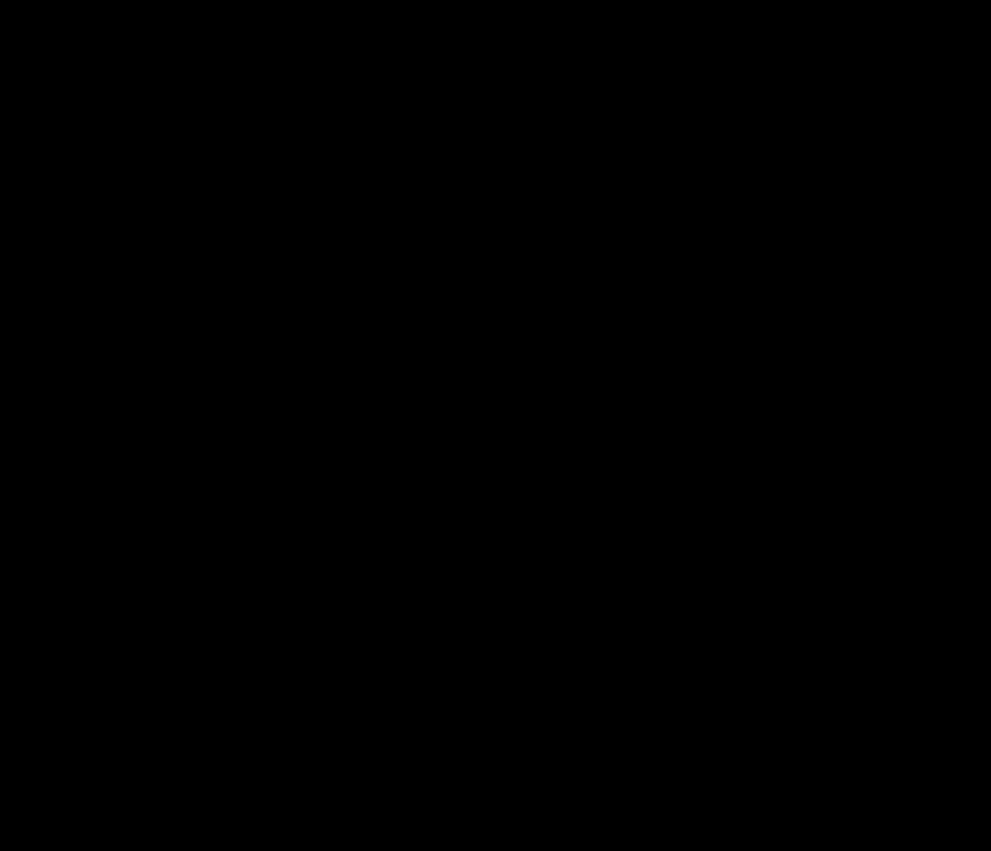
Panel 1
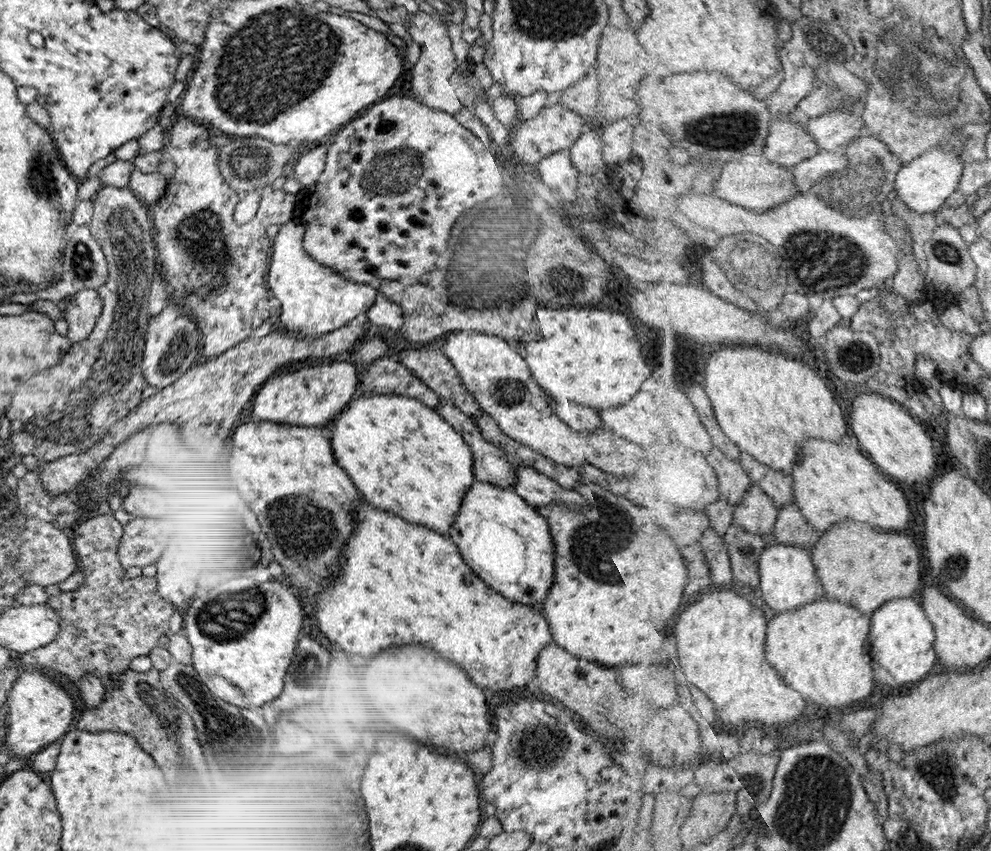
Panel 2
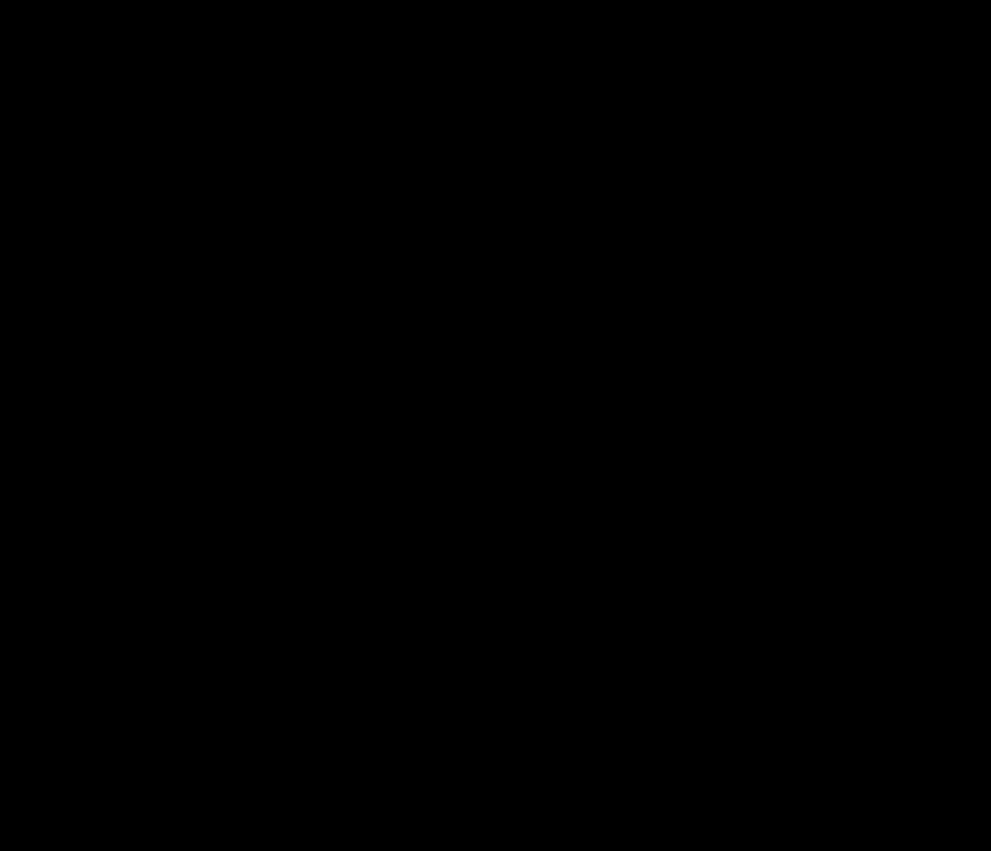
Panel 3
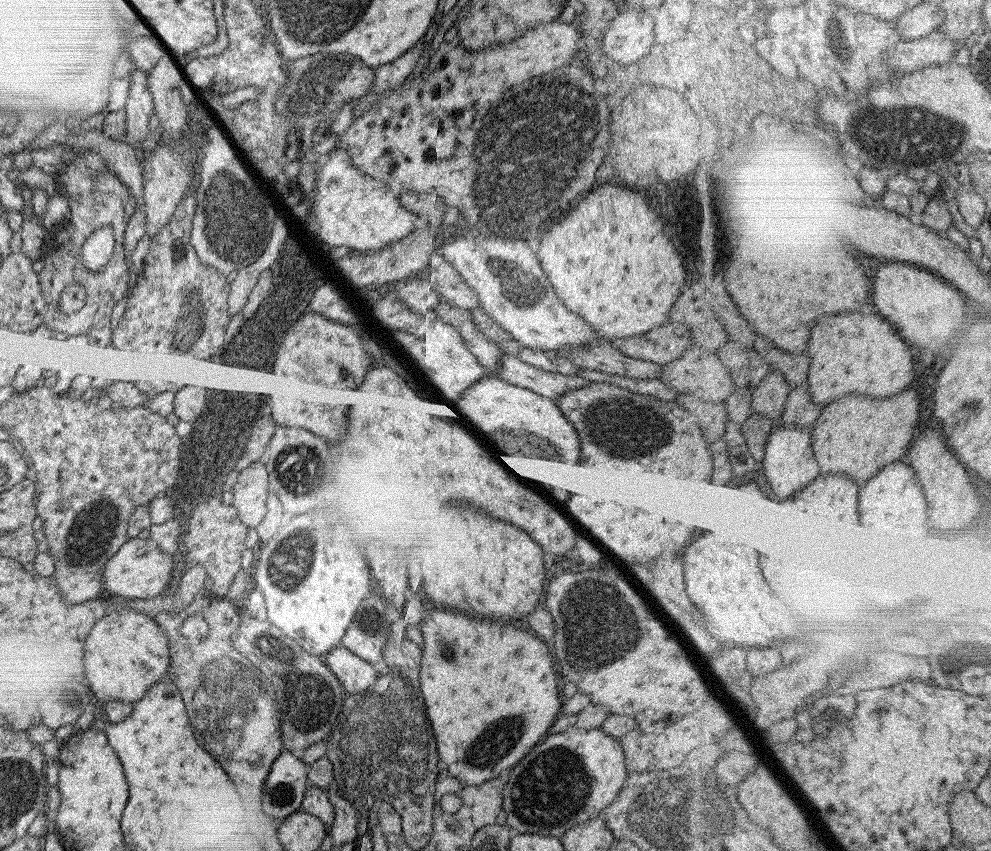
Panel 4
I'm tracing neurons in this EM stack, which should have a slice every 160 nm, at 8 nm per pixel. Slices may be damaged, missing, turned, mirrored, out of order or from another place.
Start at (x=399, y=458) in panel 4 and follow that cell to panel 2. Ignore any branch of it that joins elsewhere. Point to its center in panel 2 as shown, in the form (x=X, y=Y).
(x=398, y=583)

